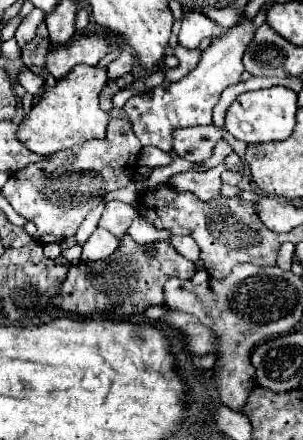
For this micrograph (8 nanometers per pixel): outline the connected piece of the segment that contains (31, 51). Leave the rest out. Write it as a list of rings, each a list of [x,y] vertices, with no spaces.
[[[45,22],[38,26],[36,36],[32,42],[22,48],[23,63],[35,74],[42,76],[45,80],[49,80],[49,87],[44,87],[44,92],[51,90],[56,80],[44,68],[46,54],[49,50],[49,36]]]

